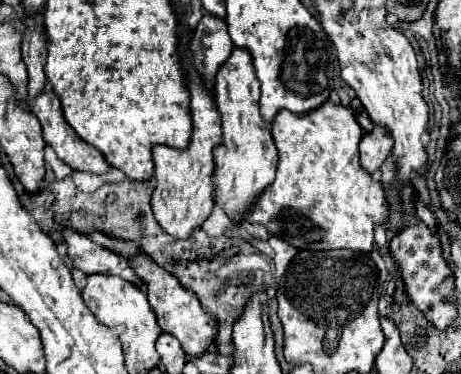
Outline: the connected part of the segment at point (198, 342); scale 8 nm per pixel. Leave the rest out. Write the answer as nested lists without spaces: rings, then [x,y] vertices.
[[[137,249],[137,255],[133,259],[129,259],[129,267],[135,271],[135,275],[143,281],[143,287],[147,289],[147,297],[149,297],[149,305],[153,307],[159,327],[167,333],[171,333],[173,337],[179,339],[181,347],[185,349],[187,355],[195,357],[201,355],[209,343],[213,341],[215,333],[217,333],[217,323],[213,321],[213,317],[209,313],[205,313],[205,309],[201,307],[199,299],[195,297],[193,291],[187,291],[177,277],[169,275],[163,267],[159,267],[147,253],[143,253],[141,249]]]

